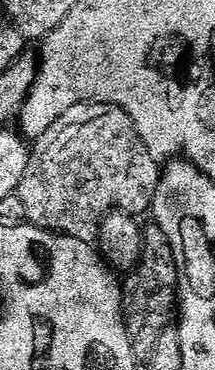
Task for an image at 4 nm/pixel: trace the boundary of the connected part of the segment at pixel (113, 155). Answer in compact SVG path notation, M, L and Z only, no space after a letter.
M108 102L80 104L74 107L66 115L65 121L56 125L46 138L47 143L36 154L34 151L30 155L27 170L17 191L17 199L19 198L23 205L23 210L27 213L26 221L30 225L40 226L42 230L52 230L54 234L64 234L73 240L94 243L104 220L116 207L132 216L143 213L146 215L150 211L151 201L159 187L161 166L149 152L149 148L145 148L135 131L133 120L120 106Z

